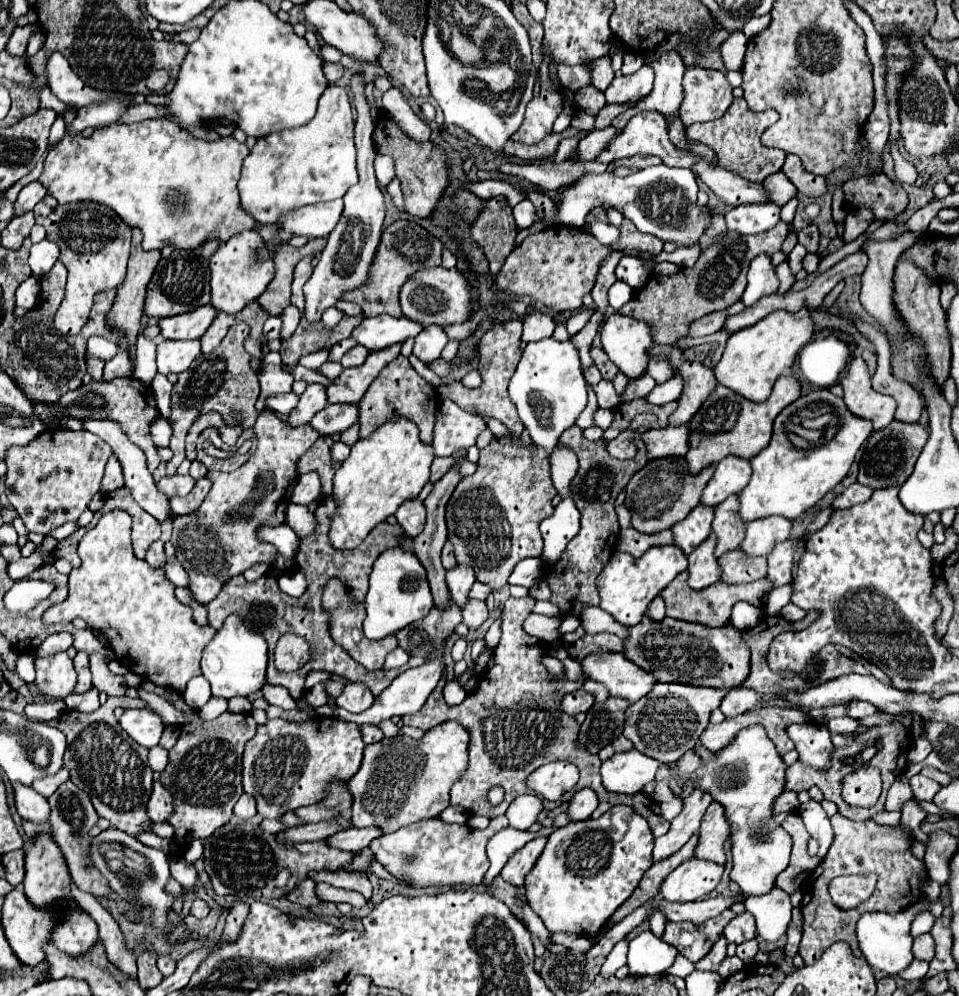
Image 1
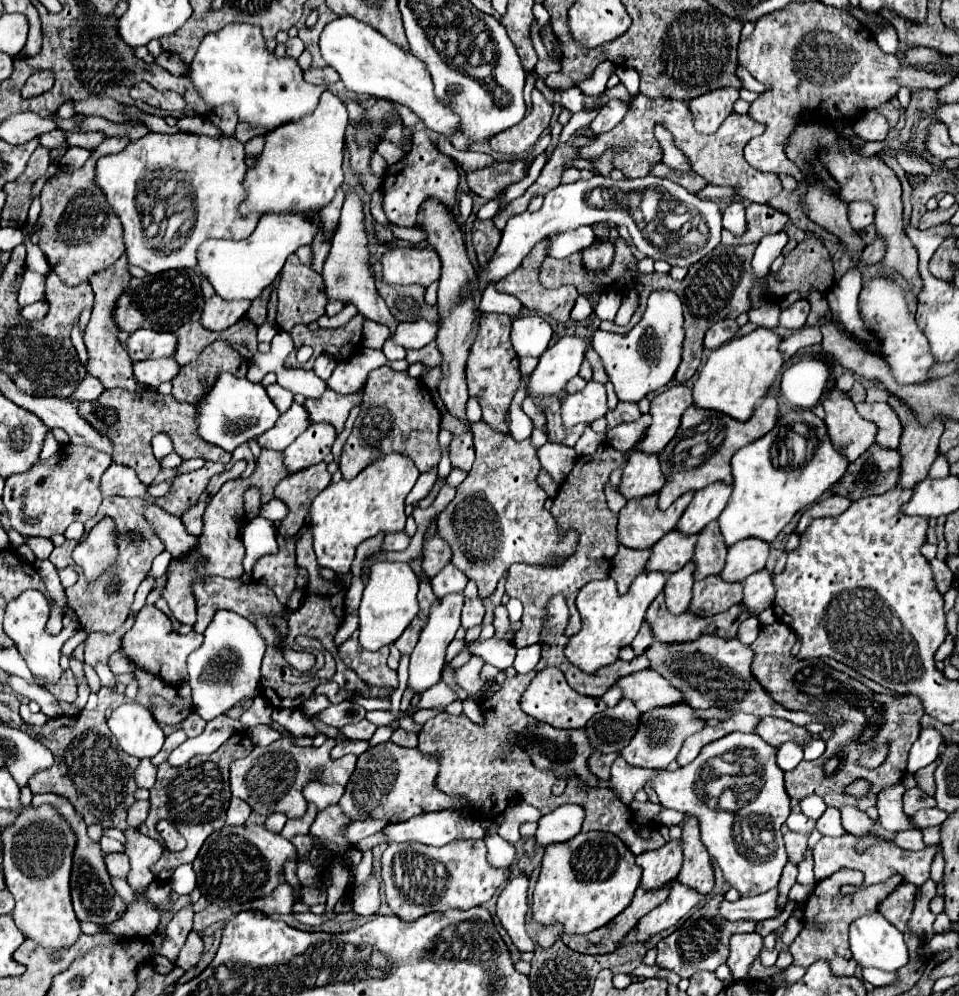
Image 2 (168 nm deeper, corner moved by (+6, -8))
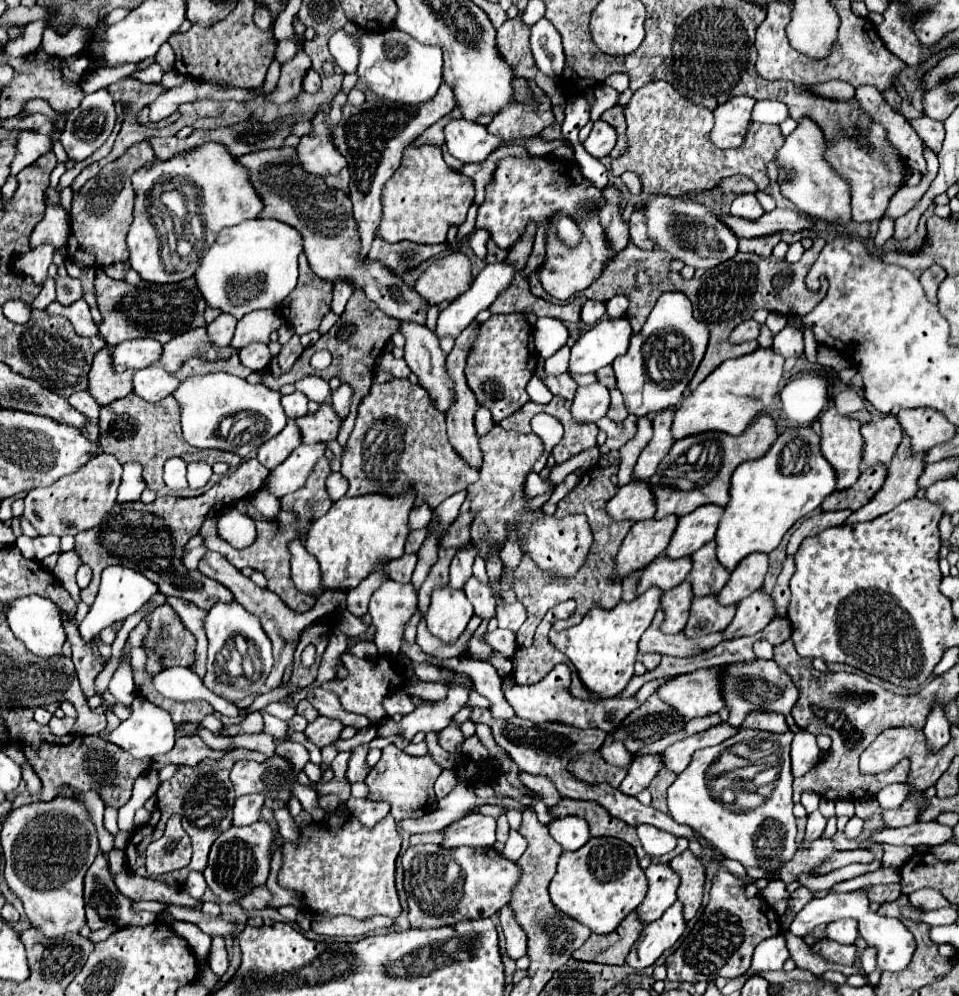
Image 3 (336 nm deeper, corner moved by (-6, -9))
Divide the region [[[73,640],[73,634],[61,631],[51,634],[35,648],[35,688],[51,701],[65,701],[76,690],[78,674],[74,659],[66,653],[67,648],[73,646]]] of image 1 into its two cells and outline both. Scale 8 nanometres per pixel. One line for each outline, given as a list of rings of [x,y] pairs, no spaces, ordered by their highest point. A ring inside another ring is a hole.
[[[61,631],[56,634],[51,634],[51,636],[45,638],[44,642],[35,648],[37,651],[36,658],[51,656],[54,653],[66,652],[69,646],[73,646],[73,634],[67,631]]]
[[[62,651],[35,660],[35,688],[51,701],[65,701],[76,690],[78,674],[74,659]]]

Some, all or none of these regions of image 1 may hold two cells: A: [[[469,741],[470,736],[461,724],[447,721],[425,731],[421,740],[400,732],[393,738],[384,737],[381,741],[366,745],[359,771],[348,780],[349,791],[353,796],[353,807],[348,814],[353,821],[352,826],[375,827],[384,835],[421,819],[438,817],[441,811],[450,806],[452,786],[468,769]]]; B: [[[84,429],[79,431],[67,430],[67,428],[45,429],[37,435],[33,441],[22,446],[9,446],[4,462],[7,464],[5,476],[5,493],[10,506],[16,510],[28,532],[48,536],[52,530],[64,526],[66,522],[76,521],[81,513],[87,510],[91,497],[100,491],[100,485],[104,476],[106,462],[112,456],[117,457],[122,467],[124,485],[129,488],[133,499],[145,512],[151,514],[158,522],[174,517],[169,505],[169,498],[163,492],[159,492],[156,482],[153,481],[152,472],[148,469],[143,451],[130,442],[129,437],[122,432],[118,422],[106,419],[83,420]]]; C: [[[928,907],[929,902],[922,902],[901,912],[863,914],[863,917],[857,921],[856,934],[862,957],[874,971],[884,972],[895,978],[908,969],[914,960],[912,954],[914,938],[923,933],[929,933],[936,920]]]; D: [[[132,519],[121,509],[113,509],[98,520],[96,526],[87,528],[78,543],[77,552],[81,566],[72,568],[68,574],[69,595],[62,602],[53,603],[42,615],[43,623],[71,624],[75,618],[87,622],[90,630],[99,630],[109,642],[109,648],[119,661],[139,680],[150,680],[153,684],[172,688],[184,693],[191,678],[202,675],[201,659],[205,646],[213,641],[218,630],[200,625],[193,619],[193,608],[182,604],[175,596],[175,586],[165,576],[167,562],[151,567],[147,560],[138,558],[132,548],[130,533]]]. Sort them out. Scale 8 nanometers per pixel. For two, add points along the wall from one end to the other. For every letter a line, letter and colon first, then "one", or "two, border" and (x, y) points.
A: one
B: two, border (84, 429), (98, 435), (109, 446), (113, 455)
C: two, border (927, 909), (925, 908), (910, 923), (909, 932), (913, 938)
D: one

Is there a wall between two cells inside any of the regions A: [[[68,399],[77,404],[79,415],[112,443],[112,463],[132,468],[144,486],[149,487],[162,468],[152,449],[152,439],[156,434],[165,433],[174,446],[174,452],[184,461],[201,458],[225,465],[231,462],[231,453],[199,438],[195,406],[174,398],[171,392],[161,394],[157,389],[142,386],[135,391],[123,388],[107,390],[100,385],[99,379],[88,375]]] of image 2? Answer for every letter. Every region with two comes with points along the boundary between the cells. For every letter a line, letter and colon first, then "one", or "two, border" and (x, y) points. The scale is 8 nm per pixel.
A: two, border (104, 389), (93, 401), (82, 401), (77, 404)

